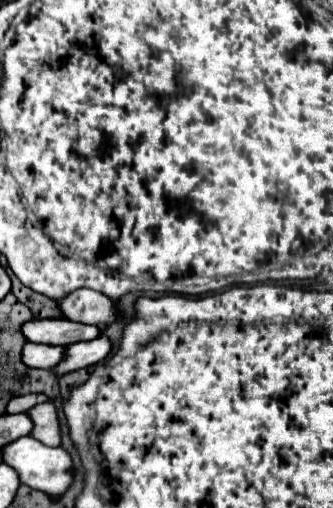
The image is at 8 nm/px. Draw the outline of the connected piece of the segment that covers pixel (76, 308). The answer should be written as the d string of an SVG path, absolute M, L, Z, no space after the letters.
M89 288L73 290L65 298L57 300L57 306L59 306L63 318L73 320L73 322L109 324L117 318L113 300L107 298L105 294L89 290Z

